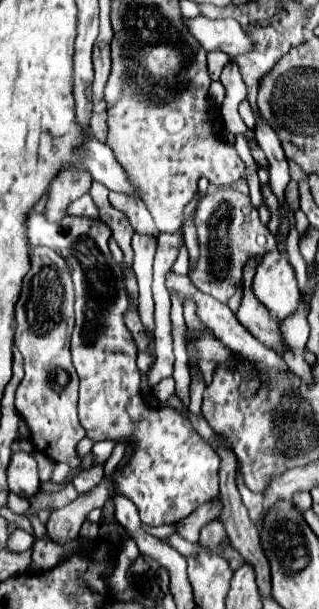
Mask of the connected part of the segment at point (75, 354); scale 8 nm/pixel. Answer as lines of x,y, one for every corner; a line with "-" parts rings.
30,213
26,225
28,225
28,245
30,247
48,245
56,249
58,253
68,255
66,261
70,261
72,281
76,289
76,327
72,333
70,351
72,351
72,363
80,377
80,403
78,403
80,423
92,441
110,439
114,443
126,441
128,445
132,445
130,459
116,475
112,475
114,493
128,497
138,507
140,519
148,527
158,527
162,523
176,523
188,517
200,505
208,503
212,497
218,495
220,457
192,429
190,421
184,415
180,415
178,411
170,407
160,407
160,409
146,407
146,401
140,393
142,373
136,365
138,349
136,349
136,343
130,331
124,325
124,311
130,305
128,293
124,289
124,273
122,273
120,263
114,261
108,249
108,239
112,235
110,227
100,219
70,217
70,215
66,215
58,223
50,223
40,213

